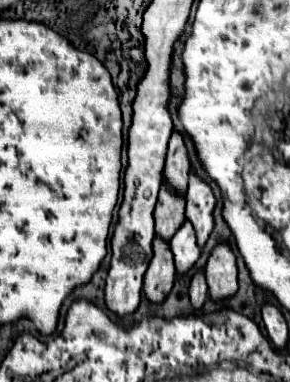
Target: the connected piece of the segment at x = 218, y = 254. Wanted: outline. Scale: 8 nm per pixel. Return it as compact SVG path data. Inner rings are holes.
M220 241L212 249L206 263L206 279L208 279L208 291L212 299L216 301L226 299L236 293L238 289L236 255L228 241Z

